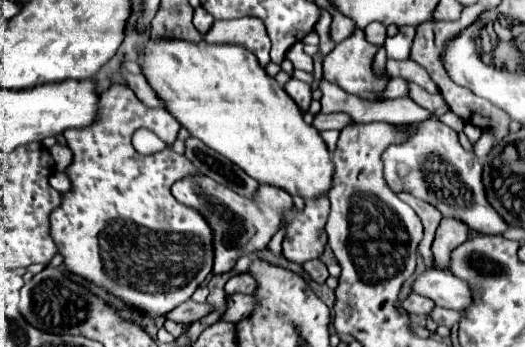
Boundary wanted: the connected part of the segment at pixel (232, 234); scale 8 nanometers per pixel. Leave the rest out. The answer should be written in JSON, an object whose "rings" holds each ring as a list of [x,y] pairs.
{"rings":[[[204,175],[184,177],[182,181],[174,183],[172,193],[180,203],[198,209],[210,221],[214,229],[214,271],[232,271],[242,255],[262,251],[280,227],[282,209],[292,207],[292,195],[284,189],[260,185],[258,193],[248,199]]]}

